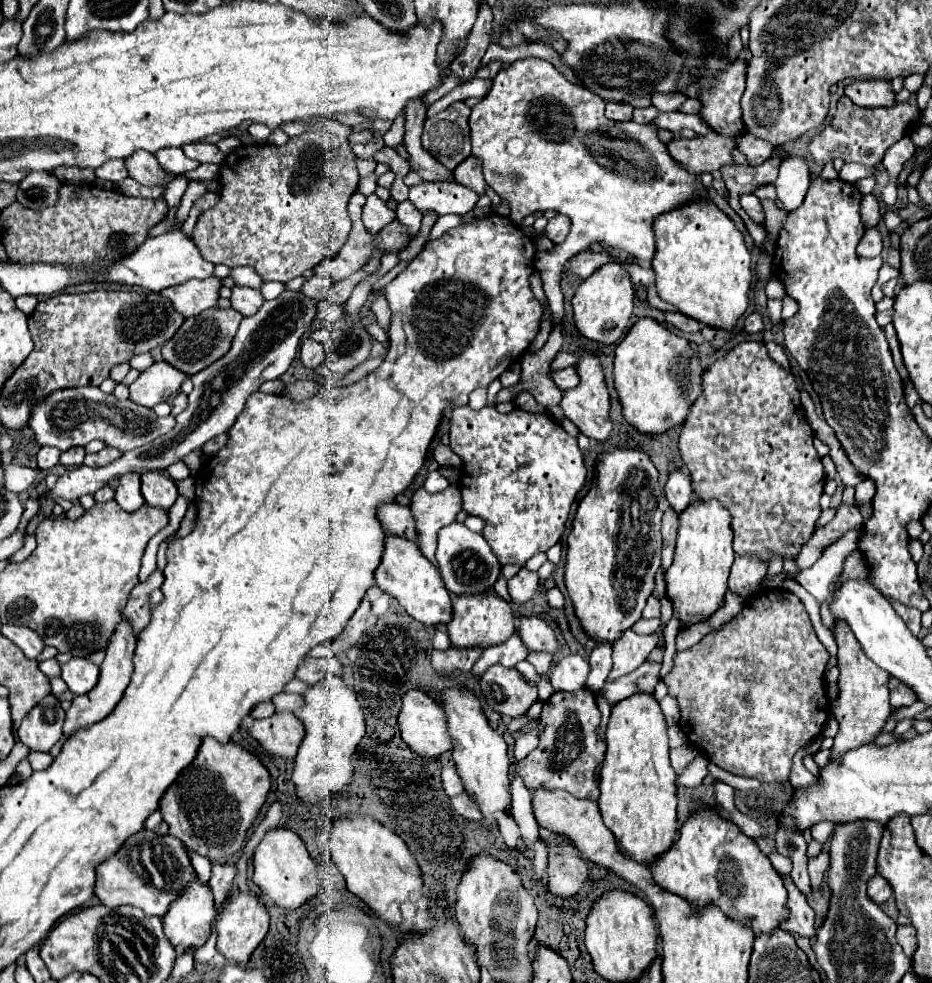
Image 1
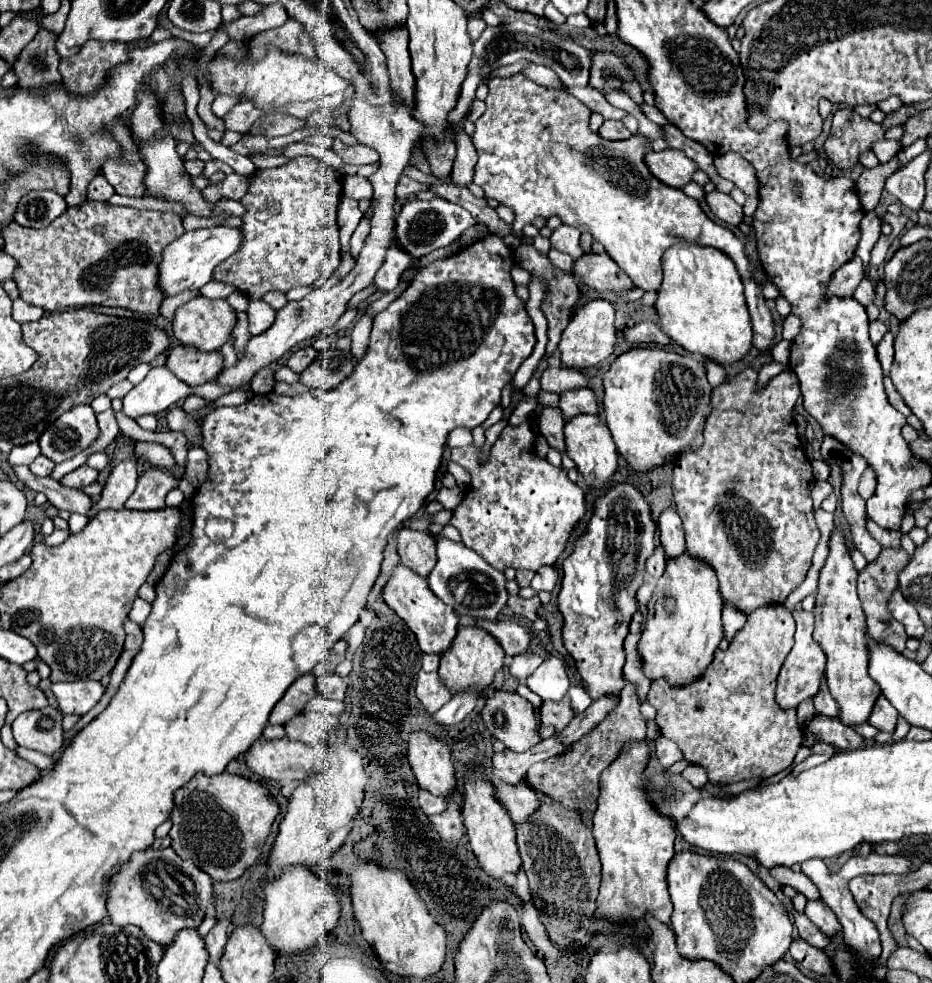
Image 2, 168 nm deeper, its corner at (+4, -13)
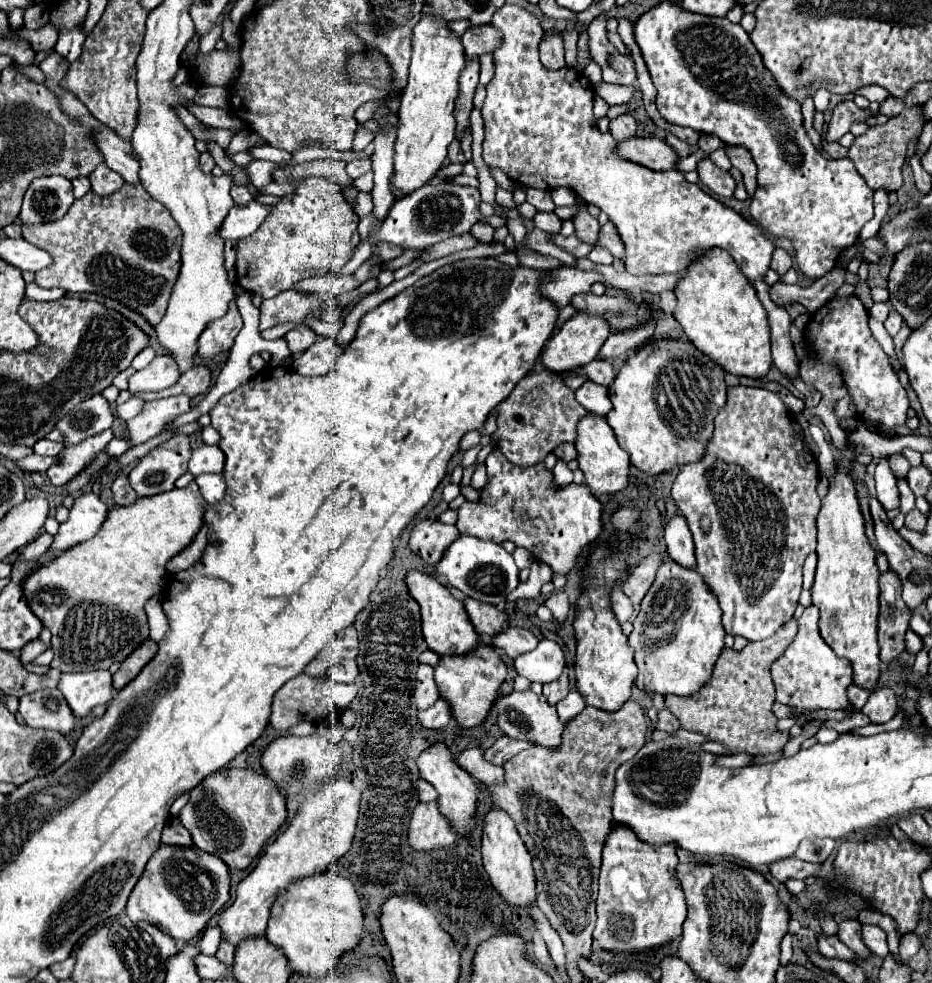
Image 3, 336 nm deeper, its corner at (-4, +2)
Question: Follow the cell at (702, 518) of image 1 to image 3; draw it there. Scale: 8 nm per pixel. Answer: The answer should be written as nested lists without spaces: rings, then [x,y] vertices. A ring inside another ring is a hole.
[[[675,563],[661,565],[633,621],[635,629],[629,635],[629,645],[635,651],[639,667],[635,685],[661,695],[691,695],[701,689],[711,679],[713,665],[725,647],[721,617],[719,601],[715,601],[715,595],[707,589],[697,569],[683,569]]]

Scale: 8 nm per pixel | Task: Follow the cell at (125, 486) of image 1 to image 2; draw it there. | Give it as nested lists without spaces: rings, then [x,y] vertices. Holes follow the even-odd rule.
[[[133,452],[131,456],[127,456],[123,462],[119,462],[113,468],[113,472],[107,480],[107,486],[103,488],[101,500],[93,504],[88,517],[95,517],[99,511],[105,510],[105,508],[115,508],[115,510],[123,508],[127,498],[135,490],[135,484],[137,484],[137,456]]]

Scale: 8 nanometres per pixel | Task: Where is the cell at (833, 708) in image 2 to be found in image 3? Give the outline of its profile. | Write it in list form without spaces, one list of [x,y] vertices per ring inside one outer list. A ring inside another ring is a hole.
[[[849,687],[849,689],[847,689],[847,697],[849,697],[849,701],[853,703],[853,707],[855,707],[855,709],[861,709],[861,707],[867,703],[869,691],[859,689],[859,687]]]

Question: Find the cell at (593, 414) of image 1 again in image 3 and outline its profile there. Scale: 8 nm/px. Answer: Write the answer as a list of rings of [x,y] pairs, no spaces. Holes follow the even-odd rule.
[[[587,413],[583,421],[577,425],[577,461],[579,469],[585,473],[585,483],[591,487],[593,495],[605,495],[605,493],[615,493],[621,491],[627,485],[627,475],[629,475],[629,455],[619,447],[613,429],[605,421],[605,417],[599,417],[595,413]]]

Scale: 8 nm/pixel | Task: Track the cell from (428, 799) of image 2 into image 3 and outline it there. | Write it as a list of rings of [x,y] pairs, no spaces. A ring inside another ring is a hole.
[[[423,779],[417,783],[417,791],[419,791],[421,801],[435,801],[437,799],[435,789],[431,785],[427,785],[427,781],[423,781]]]

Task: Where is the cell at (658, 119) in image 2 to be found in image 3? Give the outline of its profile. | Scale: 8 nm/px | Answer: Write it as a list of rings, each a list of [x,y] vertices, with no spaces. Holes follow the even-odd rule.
[[[599,83],[599,85],[595,87],[595,91],[597,91],[609,105],[627,103],[627,101],[633,97],[633,93],[635,93],[635,89],[633,89],[631,85],[623,87],[623,85],[611,85],[611,83]]]

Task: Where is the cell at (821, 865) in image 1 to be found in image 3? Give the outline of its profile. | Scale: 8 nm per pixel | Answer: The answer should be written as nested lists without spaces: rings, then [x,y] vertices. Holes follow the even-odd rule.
[[[845,917],[843,921],[839,921],[839,931],[837,931],[837,937],[851,949],[855,951],[859,957],[867,959],[869,957],[869,951],[865,949],[865,945],[861,943],[861,923],[853,917]]]

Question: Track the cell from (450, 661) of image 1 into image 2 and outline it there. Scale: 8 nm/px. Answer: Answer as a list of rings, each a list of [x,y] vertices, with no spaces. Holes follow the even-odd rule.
[[[419,672],[417,676],[417,686],[415,686],[415,696],[423,704],[427,714],[437,712],[447,700],[451,700],[451,692],[443,688],[439,674],[437,672]]]

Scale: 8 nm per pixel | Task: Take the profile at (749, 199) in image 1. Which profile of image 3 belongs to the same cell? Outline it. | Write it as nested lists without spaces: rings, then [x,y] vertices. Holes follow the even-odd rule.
[[[709,159],[699,161],[697,173],[699,173],[701,183],[705,183],[713,193],[717,193],[721,197],[727,197],[727,199],[733,199],[735,197],[737,183],[731,177],[731,173],[727,173],[723,169],[717,169]]]

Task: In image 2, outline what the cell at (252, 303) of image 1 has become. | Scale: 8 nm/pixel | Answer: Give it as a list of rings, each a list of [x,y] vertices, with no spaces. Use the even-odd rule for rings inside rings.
[[[251,300],[249,310],[247,310],[249,332],[253,336],[257,336],[257,334],[263,334],[265,330],[269,330],[273,326],[273,322],[275,322],[275,314],[277,314],[277,310],[271,308],[267,302]]]

